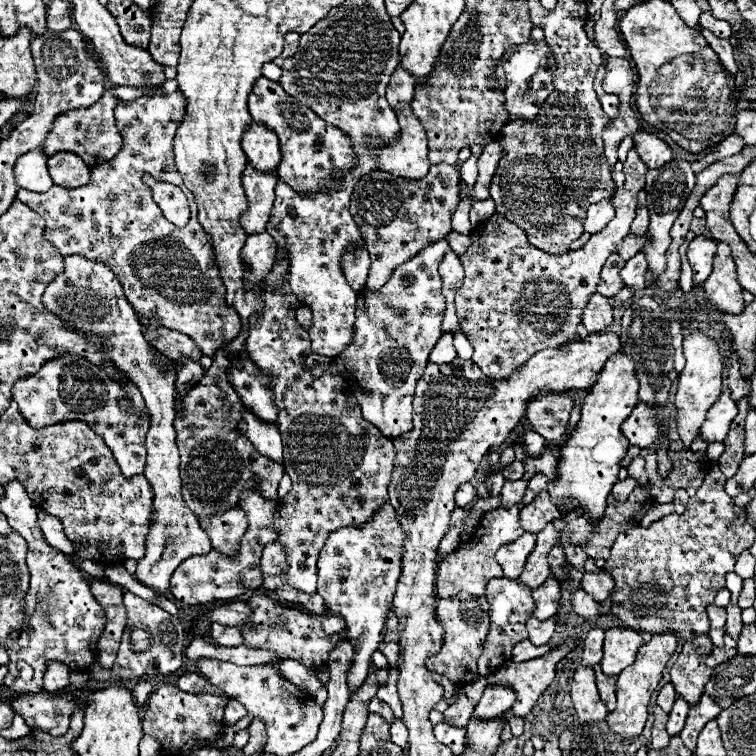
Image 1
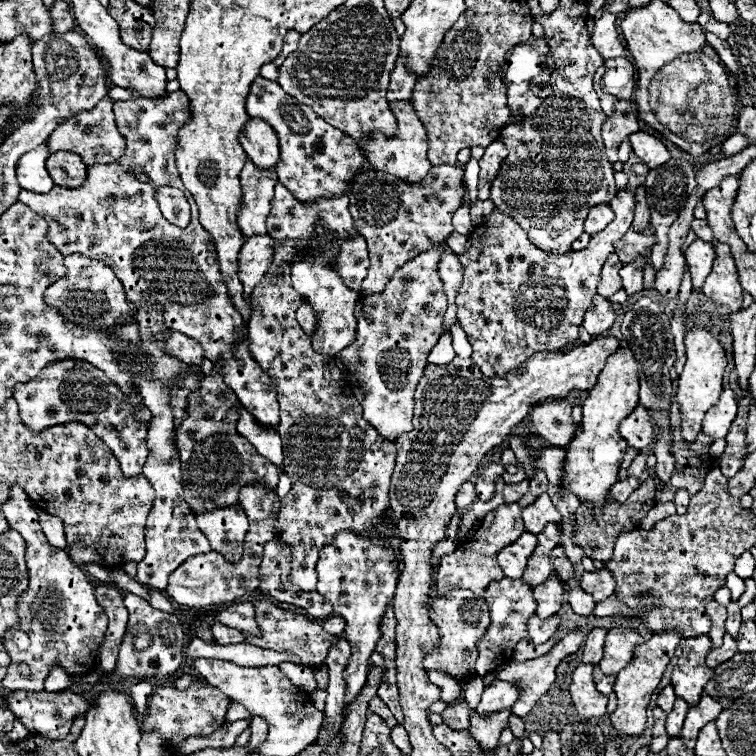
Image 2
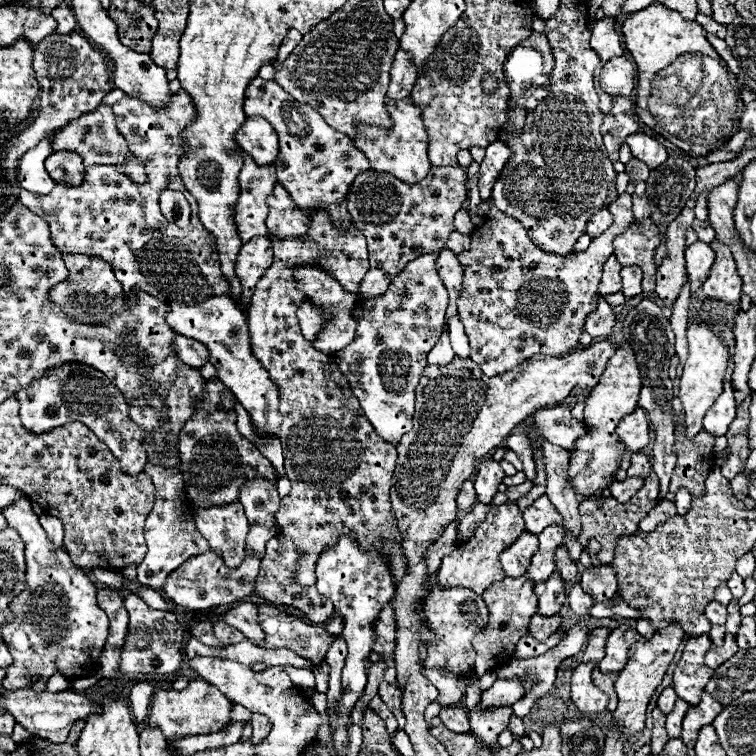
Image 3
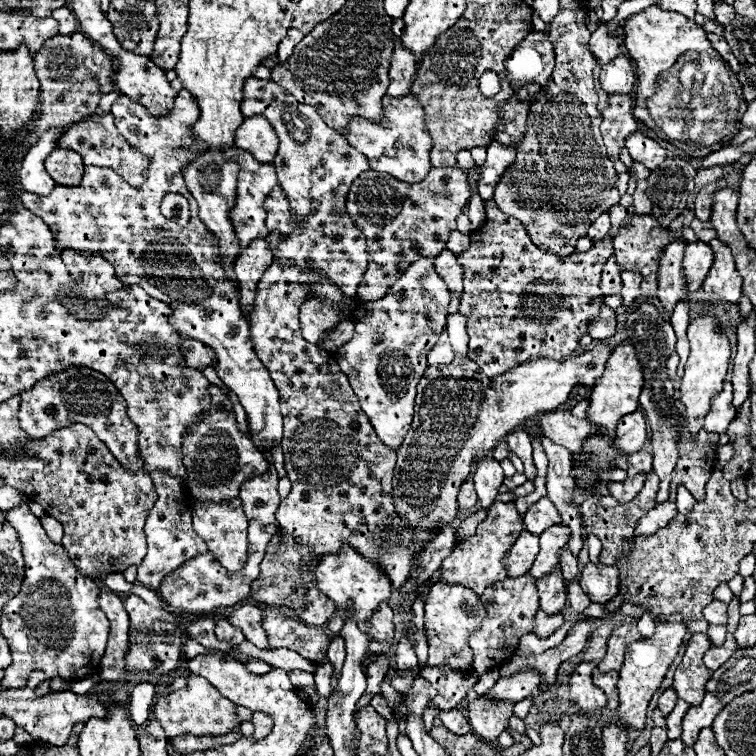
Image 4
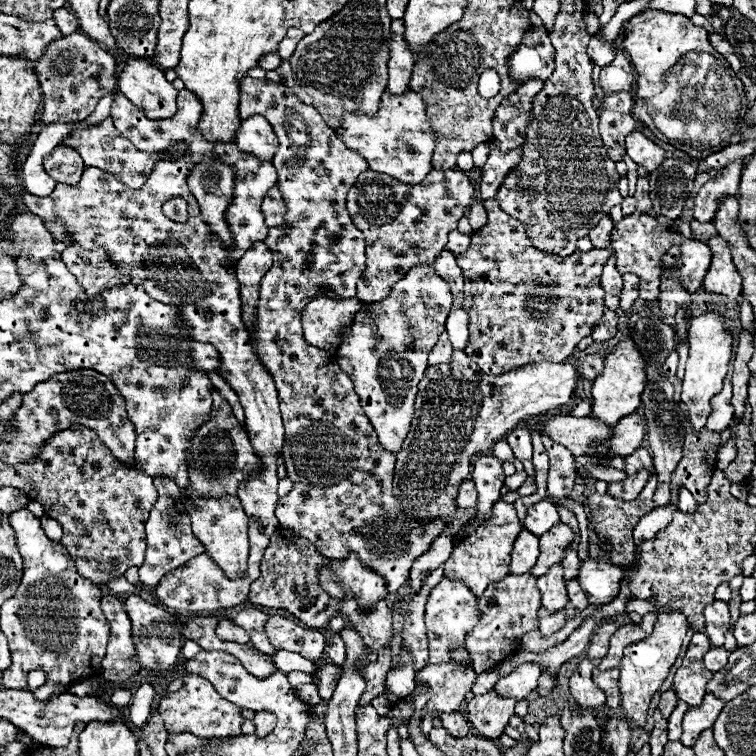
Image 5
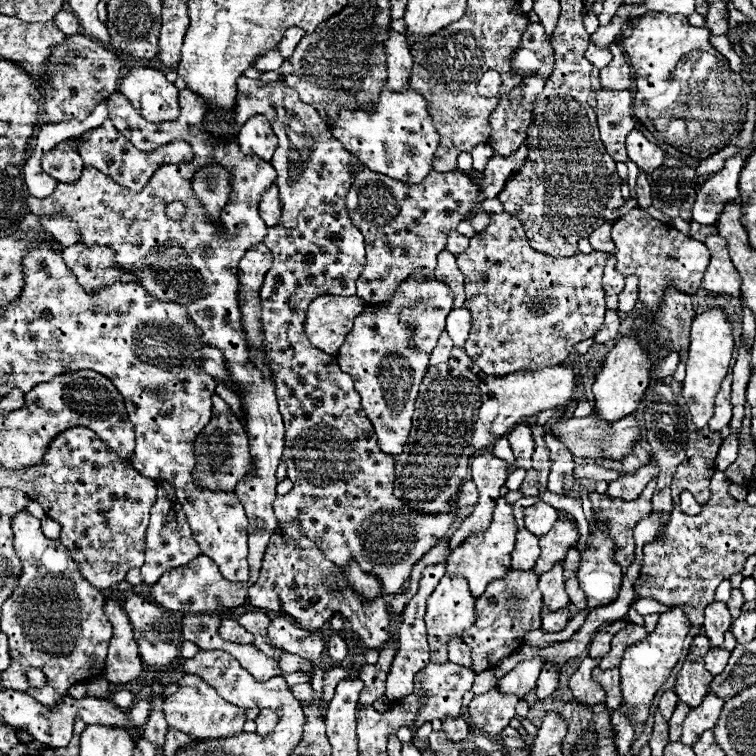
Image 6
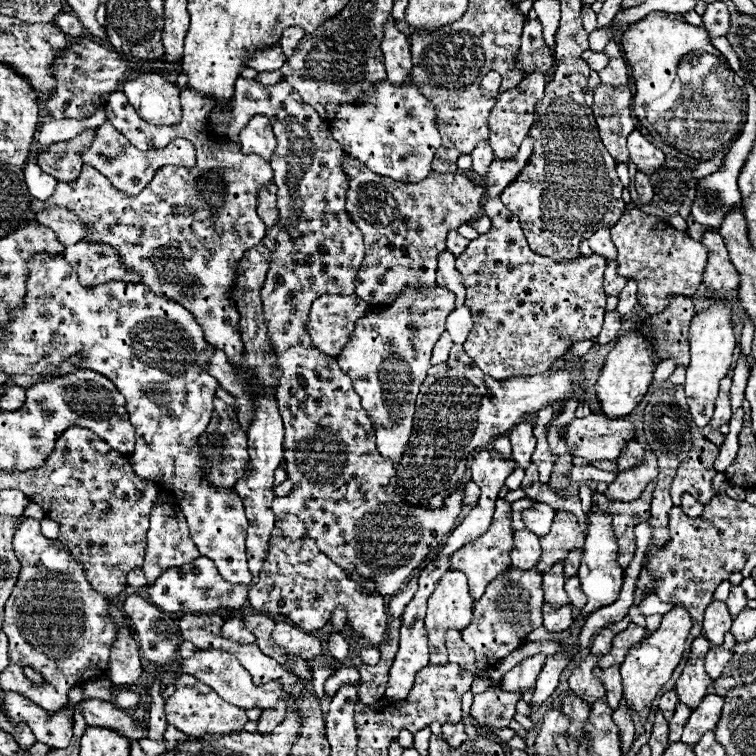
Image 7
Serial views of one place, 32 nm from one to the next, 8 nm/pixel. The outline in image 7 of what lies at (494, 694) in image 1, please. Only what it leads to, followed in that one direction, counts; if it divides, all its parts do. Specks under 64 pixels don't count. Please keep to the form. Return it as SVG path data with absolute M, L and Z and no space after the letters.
M544 654L524 658L520 664L516 664L510 672L504 674L504 678L502 678L504 688L510 692L516 692L516 690L524 692L524 690L532 688L536 684L536 678L538 678L542 666L544 666L544 660L546 660Z

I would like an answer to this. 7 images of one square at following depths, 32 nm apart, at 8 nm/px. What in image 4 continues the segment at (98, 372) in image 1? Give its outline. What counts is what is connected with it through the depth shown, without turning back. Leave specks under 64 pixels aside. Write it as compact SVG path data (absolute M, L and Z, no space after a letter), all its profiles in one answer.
M68 368L64 372L56 372L48 376L48 380L40 380L32 390L20 392L22 404L18 410L20 428L30 440L42 440L48 432L56 428L66 428L68 424L80 422L96 432L96 436L110 448L116 460L136 472L142 468L142 460L138 458L138 430L126 416L126 402L114 384L100 372L92 368Z

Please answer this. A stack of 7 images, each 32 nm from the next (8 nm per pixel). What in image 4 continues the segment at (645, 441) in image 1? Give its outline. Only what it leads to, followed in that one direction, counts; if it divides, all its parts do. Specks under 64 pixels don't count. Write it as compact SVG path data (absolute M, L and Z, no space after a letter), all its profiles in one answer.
M634 412L630 416L624 416L620 424L616 426L616 448L622 454L634 454L644 448L648 440L648 430L646 430L646 420L642 412Z

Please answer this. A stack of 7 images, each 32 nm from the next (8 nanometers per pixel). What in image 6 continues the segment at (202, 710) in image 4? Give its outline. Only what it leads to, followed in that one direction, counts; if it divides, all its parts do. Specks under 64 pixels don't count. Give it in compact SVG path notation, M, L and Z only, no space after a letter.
M186 674L184 676L184 684L164 700L162 704L164 710L164 718L168 722L168 726L190 734L192 738L224 738L224 736L234 736L242 732L244 722L248 720L244 714L244 708L238 708L234 704L228 704L226 700L222 700L216 690L212 686L208 686L204 680L200 680L198 676Z

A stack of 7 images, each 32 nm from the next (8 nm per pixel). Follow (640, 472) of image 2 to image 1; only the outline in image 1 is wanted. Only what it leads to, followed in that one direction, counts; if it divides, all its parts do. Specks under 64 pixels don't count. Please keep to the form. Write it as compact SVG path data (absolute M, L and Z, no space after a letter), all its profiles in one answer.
M636 456L632 460L632 464L628 466L628 474L630 474L630 478L638 480L640 486L644 486L648 482L648 476L646 476L646 470L644 470L644 456Z

